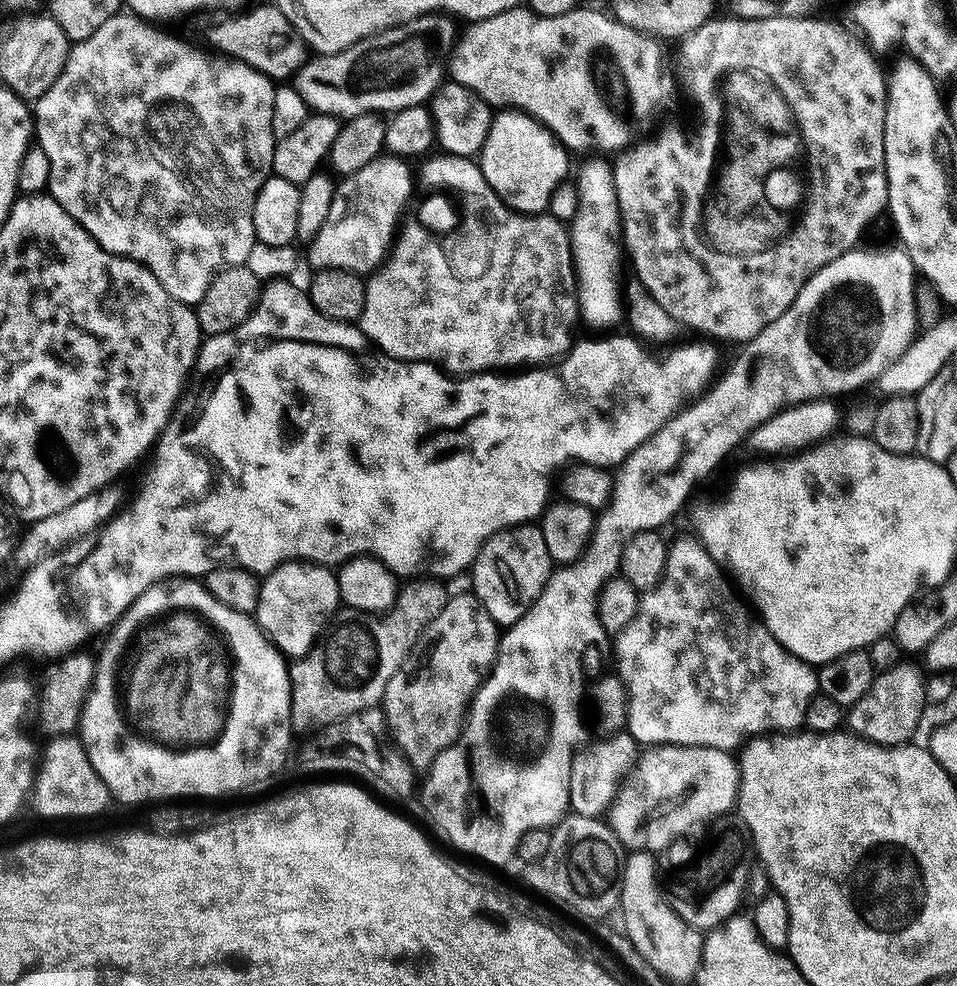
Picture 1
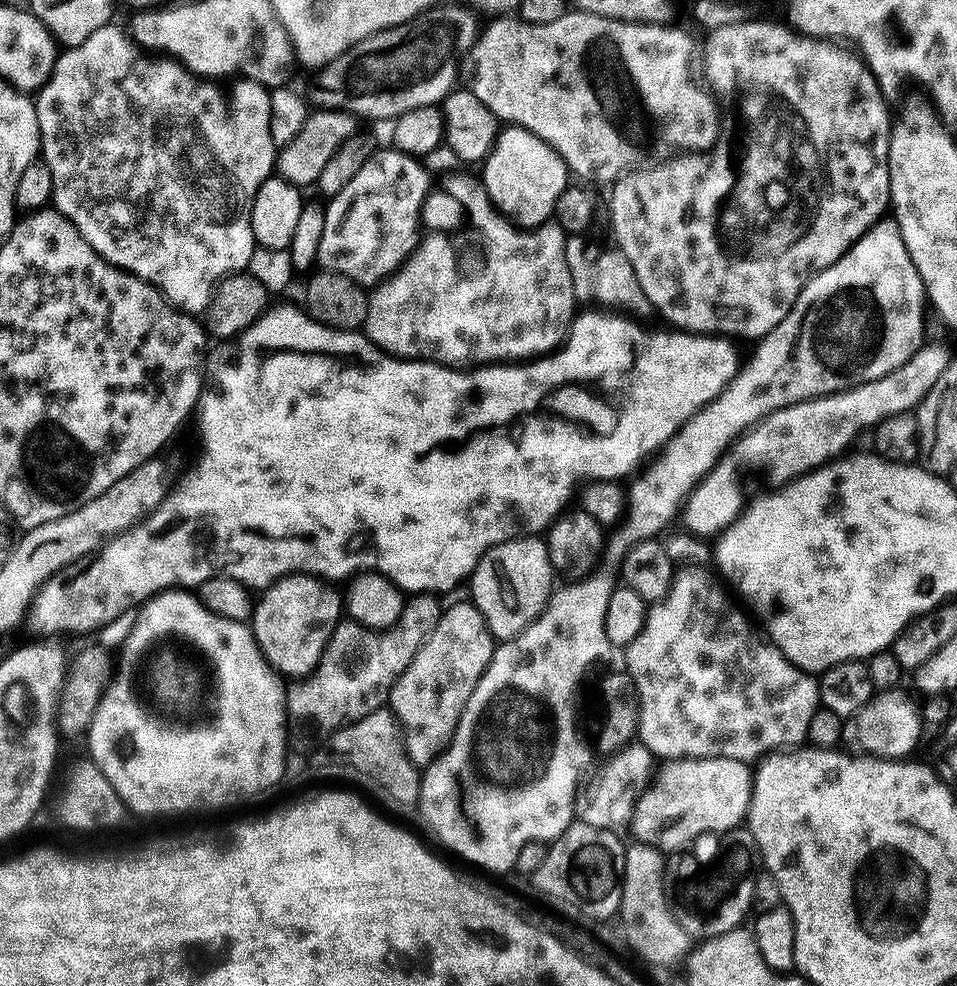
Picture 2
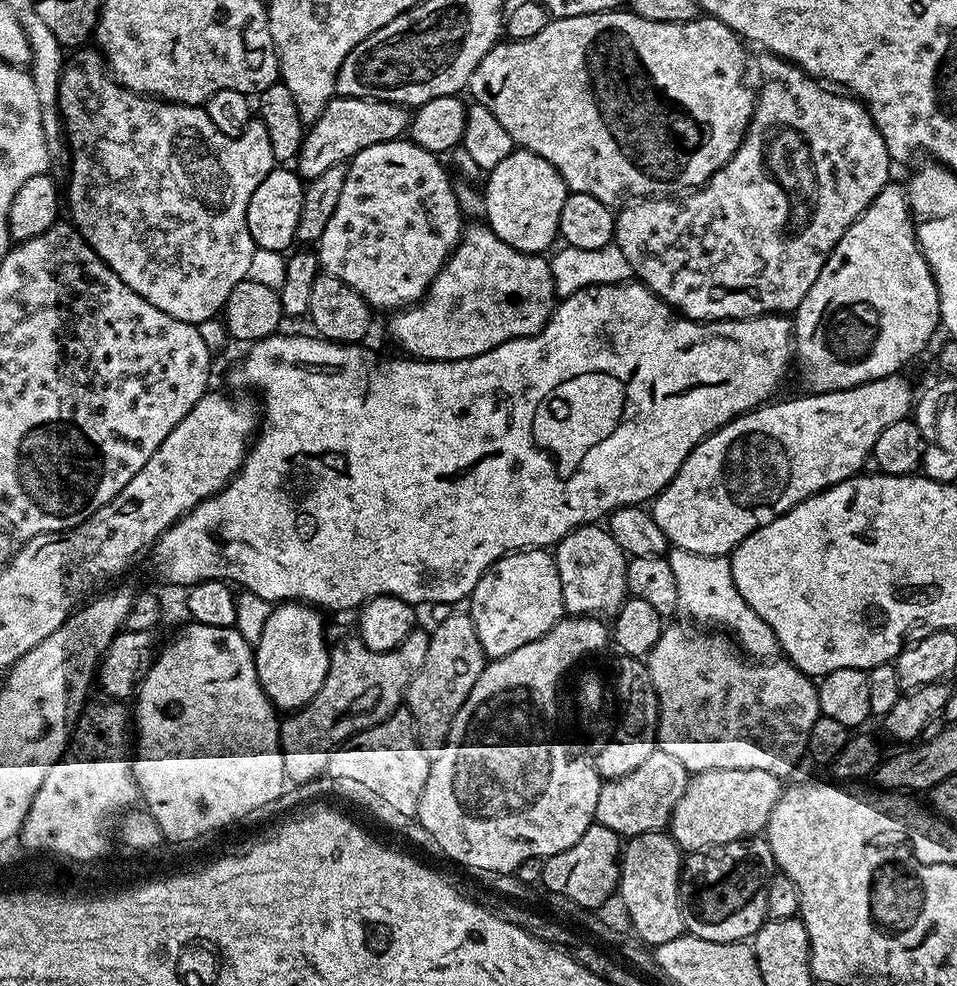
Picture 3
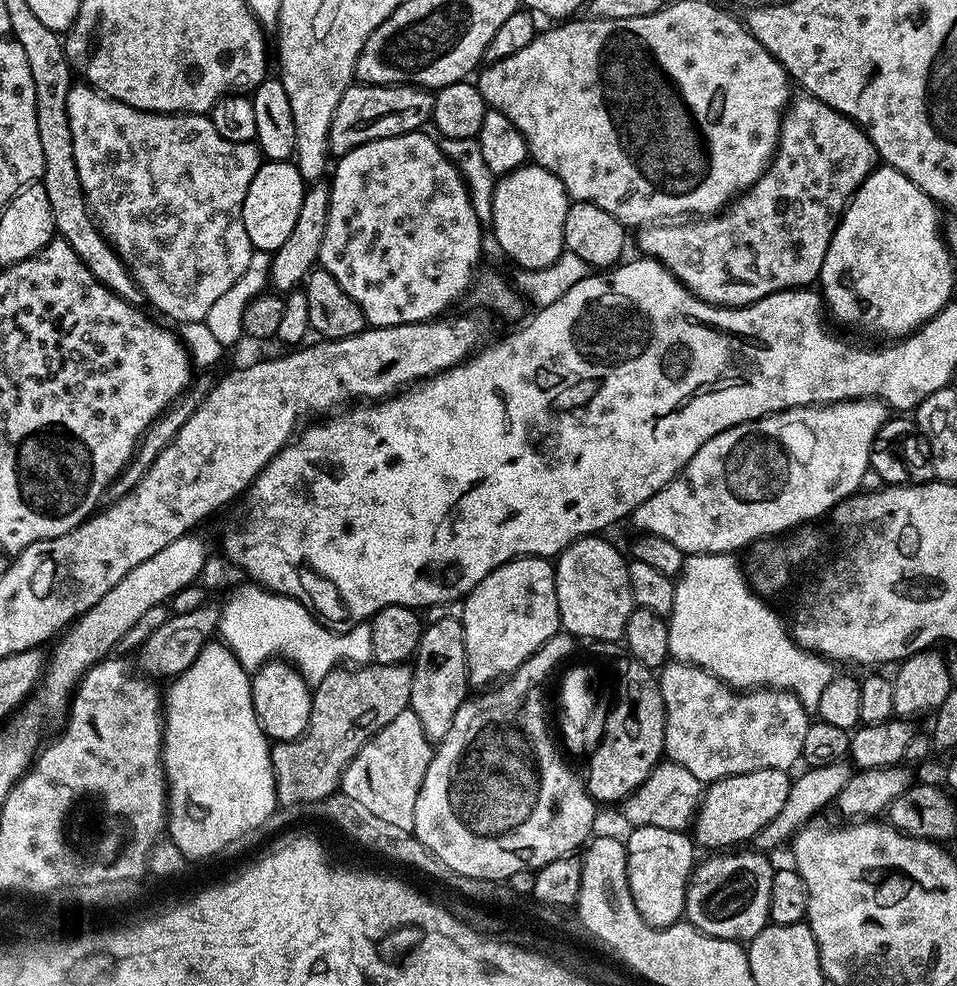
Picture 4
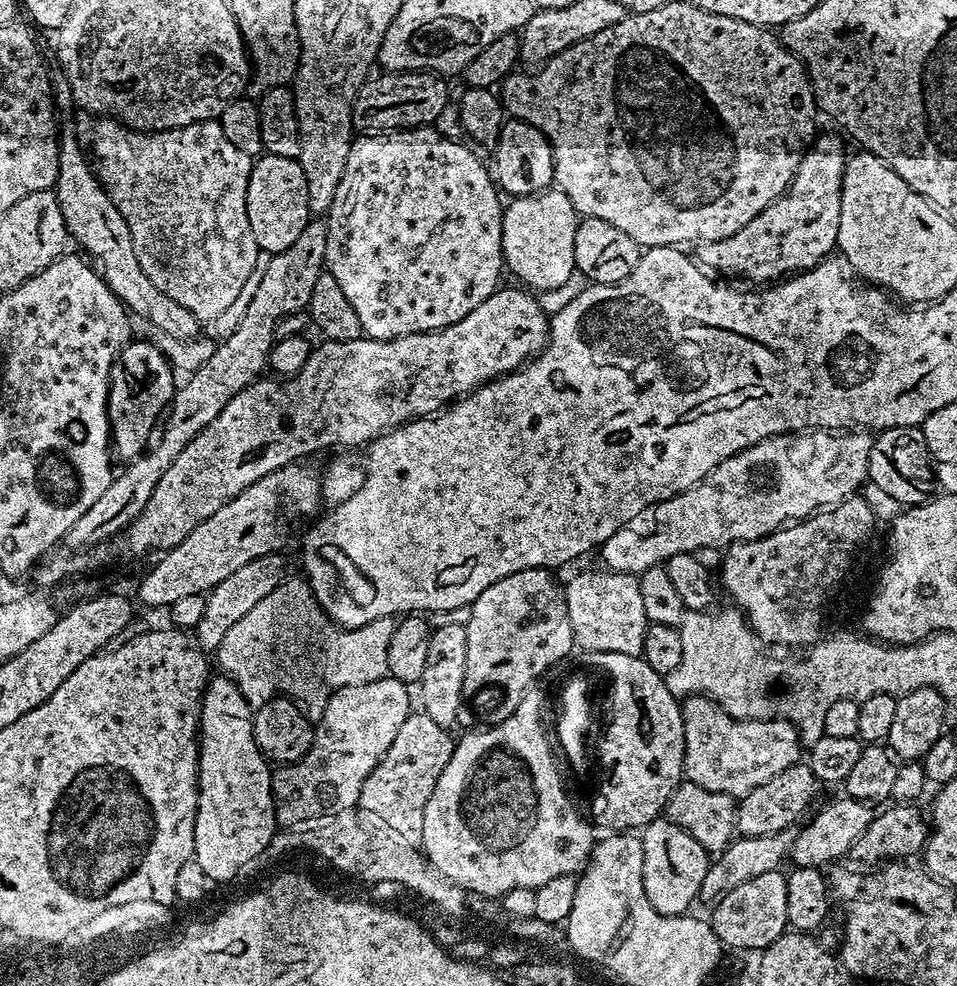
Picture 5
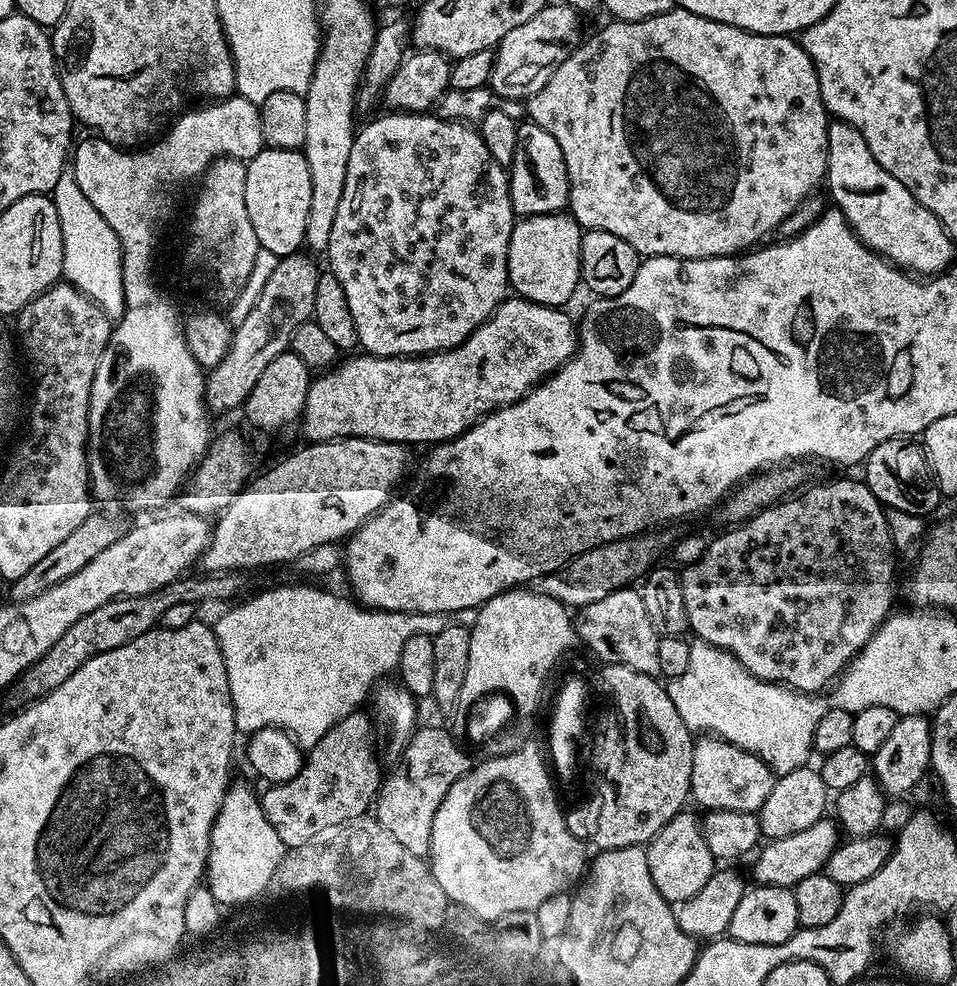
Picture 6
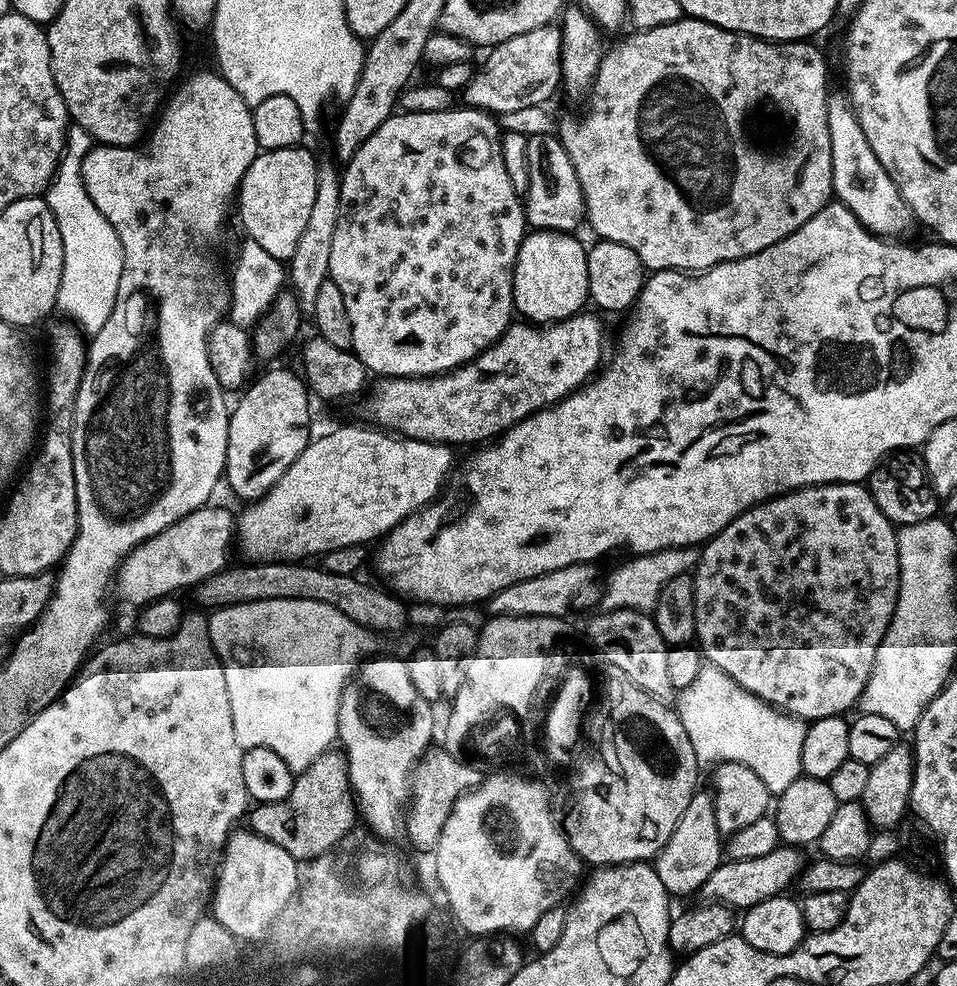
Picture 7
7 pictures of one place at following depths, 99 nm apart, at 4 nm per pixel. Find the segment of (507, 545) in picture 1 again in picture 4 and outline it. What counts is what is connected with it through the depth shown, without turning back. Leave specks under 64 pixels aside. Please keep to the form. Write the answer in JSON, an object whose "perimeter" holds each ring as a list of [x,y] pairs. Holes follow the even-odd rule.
{"perimeter":[[[517,556],[509,564],[498,566],[493,572],[486,574],[486,578],[482,578],[482,582],[478,582],[478,586],[474,586],[472,592],[463,597],[463,604],[462,623],[468,663],[468,683],[476,690],[487,689],[517,672],[545,642],[561,631],[556,569],[553,561],[543,556]]]}

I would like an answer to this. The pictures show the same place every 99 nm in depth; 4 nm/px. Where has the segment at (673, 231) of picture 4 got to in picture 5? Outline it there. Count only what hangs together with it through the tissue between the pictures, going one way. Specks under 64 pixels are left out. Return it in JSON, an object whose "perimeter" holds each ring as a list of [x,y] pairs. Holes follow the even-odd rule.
{"perimeter":[[[821,131],[819,135],[809,143],[808,147],[804,149],[804,154],[800,158],[802,166],[796,167],[796,172],[792,176],[792,183],[789,184],[788,189],[786,189],[780,197],[773,201],[772,204],[766,206],[757,216],[750,218],[748,224],[742,226],[742,228],[734,234],[727,236],[725,240],[710,240],[699,245],[700,256],[698,255],[698,260],[705,269],[713,270],[712,268],[717,268],[717,270],[720,271],[719,275],[721,277],[736,278],[732,276],[741,276],[744,280],[753,280],[753,282],[756,283],[753,285],[764,286],[769,282],[779,282],[798,272],[807,272],[808,269],[815,266],[815,264],[820,264],[821,261],[827,260],[833,255],[834,249],[836,248],[836,239],[838,238],[840,211],[842,210],[842,178],[844,177],[844,162],[846,159],[846,151],[844,152],[845,137],[843,135],[840,135],[841,137],[835,136],[832,132],[822,132],[823,131]]]}

